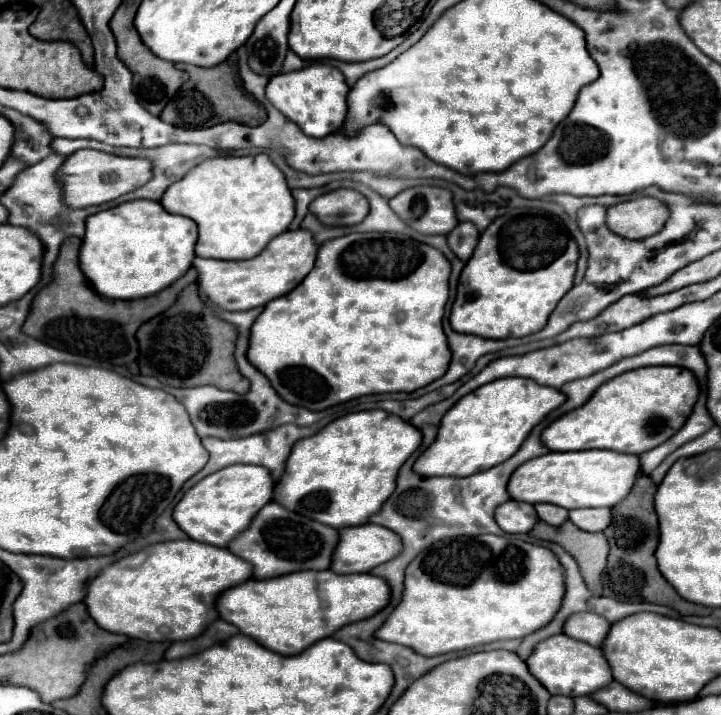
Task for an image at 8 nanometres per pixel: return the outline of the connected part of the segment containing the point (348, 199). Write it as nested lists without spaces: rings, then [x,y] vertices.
[[[339,188],[315,198],[309,212],[315,212],[323,224],[349,226],[359,224],[369,214],[369,202],[353,188]]]

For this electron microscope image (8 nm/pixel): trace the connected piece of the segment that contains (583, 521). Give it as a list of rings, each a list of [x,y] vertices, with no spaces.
[[[609,508],[569,510],[569,520],[585,532],[601,532],[609,524]]]

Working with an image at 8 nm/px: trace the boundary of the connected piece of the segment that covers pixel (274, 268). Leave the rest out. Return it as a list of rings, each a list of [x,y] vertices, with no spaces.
[[[305,228],[287,230],[273,238],[267,248],[249,260],[213,260],[213,258],[195,258],[193,266],[199,272],[199,286],[203,292],[223,310],[251,310],[265,306],[273,298],[279,298],[291,292],[313,268],[317,258],[319,242]]]

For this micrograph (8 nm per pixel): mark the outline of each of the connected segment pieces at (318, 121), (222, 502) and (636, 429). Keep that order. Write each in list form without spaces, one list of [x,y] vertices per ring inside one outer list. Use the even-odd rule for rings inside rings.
[[[321,62],[293,72],[281,72],[267,84],[267,98],[273,102],[273,106],[313,138],[329,136],[341,128],[347,116],[347,94],[349,86],[343,74],[337,68]]]
[[[233,464],[229,468],[217,470],[189,488],[173,510],[173,520],[177,526],[193,540],[225,548],[237,532],[243,532],[253,516],[271,502],[273,478],[267,468],[251,464]]]
[[[645,366],[615,376],[601,384],[581,406],[541,432],[541,444],[549,450],[617,450],[623,454],[643,454],[669,440],[689,418],[697,402],[699,386],[693,372],[673,366]]]

